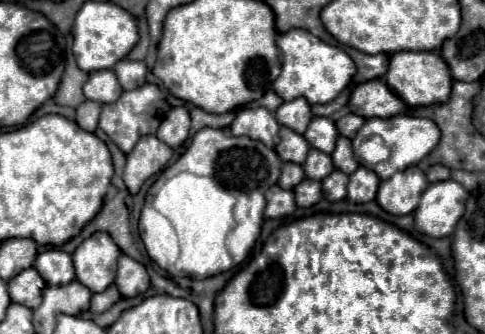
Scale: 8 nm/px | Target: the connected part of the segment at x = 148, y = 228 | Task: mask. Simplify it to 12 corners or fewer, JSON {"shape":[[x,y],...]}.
{"shape":[[143,205],[139,235],[167,271],[179,257],[173,225]]}

